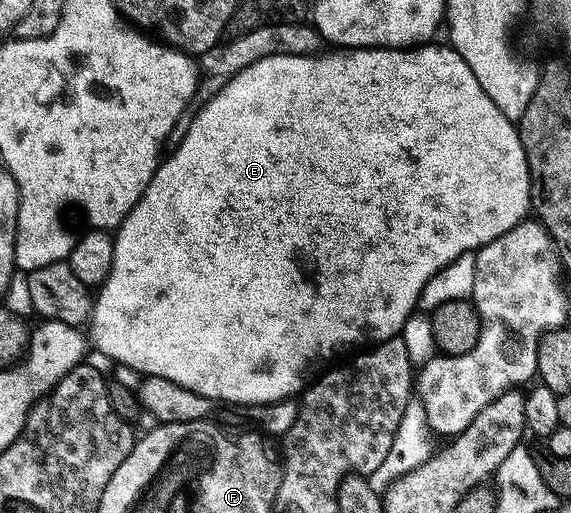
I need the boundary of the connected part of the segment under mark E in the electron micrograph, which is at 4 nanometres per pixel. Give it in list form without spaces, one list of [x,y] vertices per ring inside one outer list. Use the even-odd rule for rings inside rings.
[[[423,43],[408,49],[348,49],[342,47],[337,51],[330,51],[334,53],[328,54],[327,57],[301,53],[273,53],[262,59],[256,59],[254,63],[244,67],[236,76],[230,78],[222,88],[226,93],[242,93],[242,153],[214,153],[214,161],[202,161],[202,121],[218,121],[218,101],[211,96],[205,102],[206,106],[191,117],[190,126],[187,127],[182,142],[167,157],[165,154],[159,160],[158,169],[152,175],[148,187],[140,195],[138,202],[130,208],[128,215],[119,223],[113,234],[112,267],[108,271],[106,280],[97,290],[94,297],[94,310],[90,312],[88,330],[90,329],[91,343],[104,356],[111,357],[118,365],[132,367],[140,375],[172,379],[172,383],[180,383],[180,387],[188,387],[188,391],[196,391],[200,395],[210,398],[211,402],[227,401],[230,405],[270,405],[273,401],[281,403],[286,398],[293,398],[295,395],[301,394],[311,378],[323,368],[321,365],[325,361],[332,360],[337,353],[342,353],[345,349],[352,348],[353,345],[366,347],[371,343],[379,343],[399,336],[404,323],[415,312],[425,284],[437,272],[448,267],[458,256],[464,255],[465,252],[479,250],[483,245],[492,242],[498,236],[504,235],[508,230],[527,220],[530,209],[530,168],[526,163],[524,147],[518,144],[517,136],[512,135],[511,121],[502,114],[500,107],[496,107],[496,103],[492,103],[492,99],[488,99],[484,87],[480,87],[480,83],[476,83],[476,75],[472,75],[472,69],[468,67],[468,63],[464,63],[462,56],[453,52],[449,44],[434,44]]]

